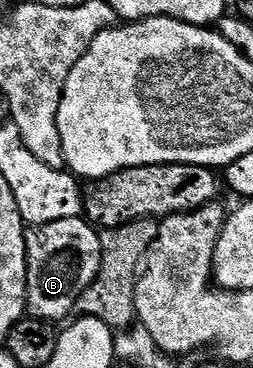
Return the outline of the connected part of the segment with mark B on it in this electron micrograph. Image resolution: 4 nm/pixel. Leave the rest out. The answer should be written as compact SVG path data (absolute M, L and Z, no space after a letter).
M67 218L54 220L50 224L31 227L25 237L26 256L28 257L28 304L27 313L46 322L60 324L75 311L78 296L95 280L102 262L101 231L87 218Z

